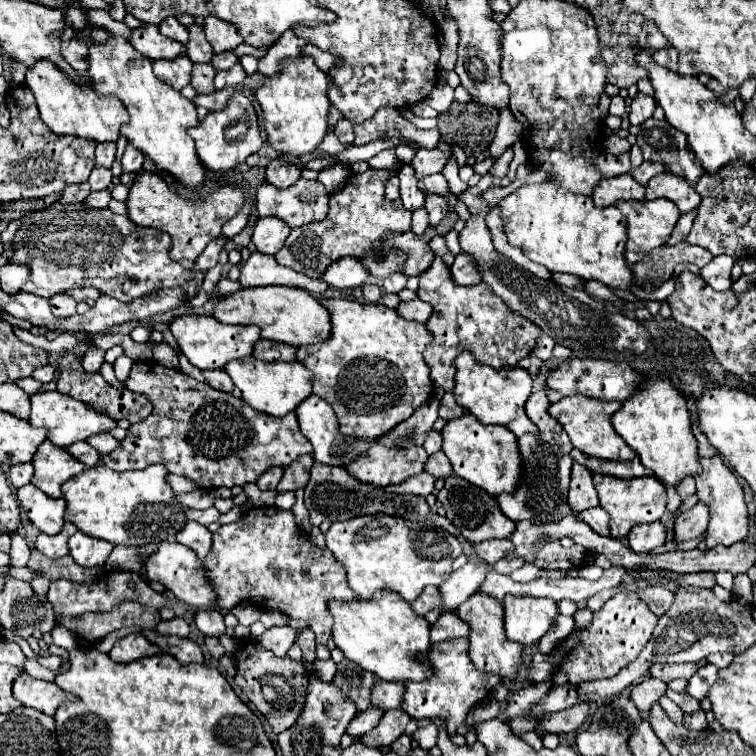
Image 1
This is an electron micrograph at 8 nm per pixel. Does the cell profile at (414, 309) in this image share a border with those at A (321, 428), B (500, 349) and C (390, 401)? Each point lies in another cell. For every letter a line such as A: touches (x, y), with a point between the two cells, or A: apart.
A: apart
B: touches (429, 303)
C: touches (408, 319)

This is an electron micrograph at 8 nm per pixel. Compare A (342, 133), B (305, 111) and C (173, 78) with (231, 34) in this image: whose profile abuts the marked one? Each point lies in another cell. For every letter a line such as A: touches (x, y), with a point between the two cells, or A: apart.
A: apart
B: apart
C: apart

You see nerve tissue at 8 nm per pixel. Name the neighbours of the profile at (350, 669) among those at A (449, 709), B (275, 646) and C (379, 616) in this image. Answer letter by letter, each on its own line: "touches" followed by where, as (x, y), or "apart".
A: apart
B: apart
C: touches (362, 667)

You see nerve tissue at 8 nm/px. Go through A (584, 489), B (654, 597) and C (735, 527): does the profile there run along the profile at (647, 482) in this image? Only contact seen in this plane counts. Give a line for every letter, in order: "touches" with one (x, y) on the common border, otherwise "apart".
A: touches (595, 489)
B: apart
C: apart

